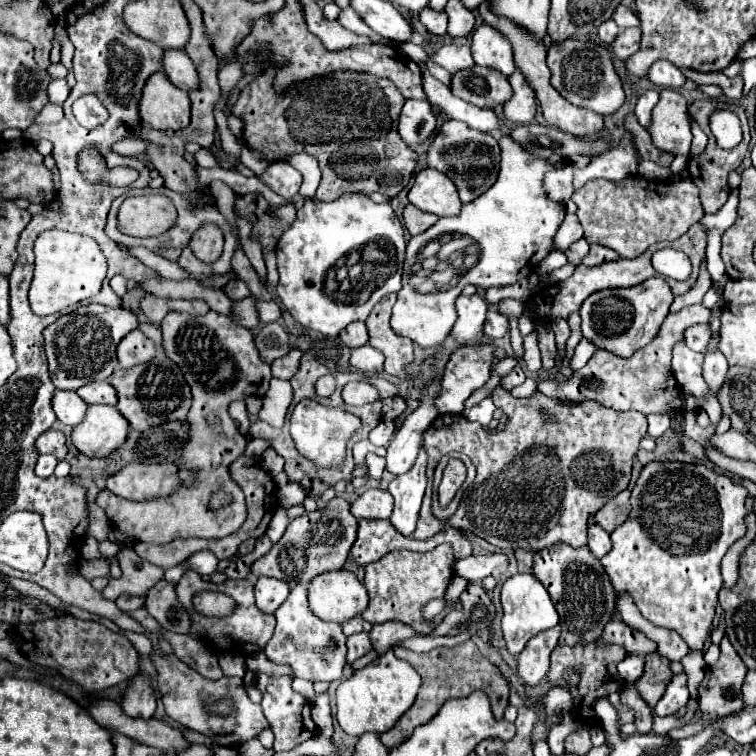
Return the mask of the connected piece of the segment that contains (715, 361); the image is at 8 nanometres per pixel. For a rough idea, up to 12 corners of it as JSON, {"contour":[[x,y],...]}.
{"contour":[[721,351],[705,355],[703,379],[717,393],[727,377]]}

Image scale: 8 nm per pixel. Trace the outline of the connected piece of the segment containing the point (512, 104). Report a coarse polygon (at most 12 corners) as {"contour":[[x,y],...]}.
{"contour":[[519,69],[509,77],[513,97],[503,115],[515,125],[533,121],[535,91]]}

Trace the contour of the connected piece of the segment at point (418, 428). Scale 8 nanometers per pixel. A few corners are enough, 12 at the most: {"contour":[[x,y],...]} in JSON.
{"contour":[[439,381],[389,441],[385,471],[403,475],[417,459],[421,435],[439,415]]}

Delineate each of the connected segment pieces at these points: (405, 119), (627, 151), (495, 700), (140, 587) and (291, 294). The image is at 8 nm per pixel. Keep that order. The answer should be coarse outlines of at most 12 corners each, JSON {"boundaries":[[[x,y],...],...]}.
{"boundaries":[[[407,99],[399,135],[409,147],[431,141],[437,119],[427,101]],[[631,133],[619,147],[575,169],[575,189],[589,179],[629,177],[637,173]],[[473,641],[413,653],[395,647],[423,679],[415,705],[381,733],[387,749],[435,717],[449,699],[487,693],[495,719],[509,683]],[[133,549],[117,559],[123,577],[111,579],[103,595],[145,595],[163,577],[161,567]],[[307,199],[281,303],[329,337],[401,289],[389,203]]]}

